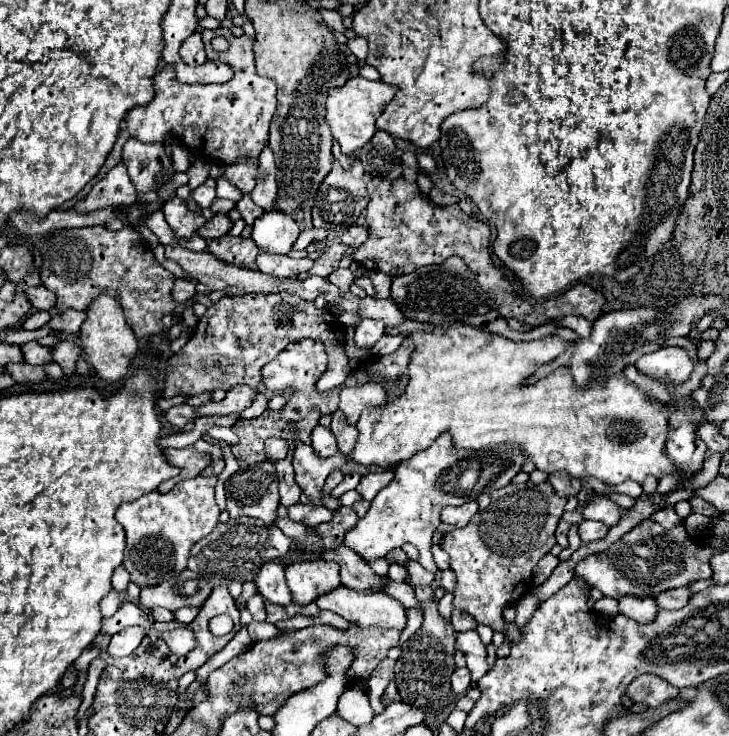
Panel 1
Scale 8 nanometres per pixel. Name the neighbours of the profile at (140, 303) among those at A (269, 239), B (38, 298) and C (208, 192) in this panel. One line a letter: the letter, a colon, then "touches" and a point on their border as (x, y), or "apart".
A: apart
B: touches (53, 293)
C: apart

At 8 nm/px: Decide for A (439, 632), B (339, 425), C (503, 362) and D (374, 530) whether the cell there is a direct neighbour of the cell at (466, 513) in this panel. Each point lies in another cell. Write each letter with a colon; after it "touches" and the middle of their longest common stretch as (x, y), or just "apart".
A: apart
B: apart
C: apart
D: touches (455, 506)

